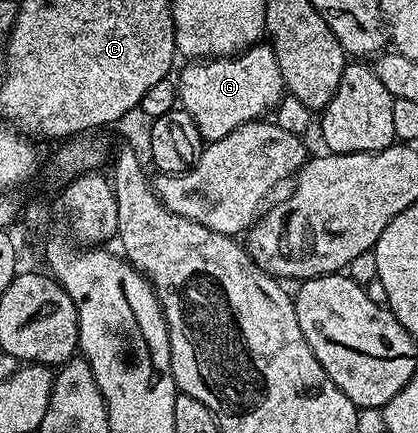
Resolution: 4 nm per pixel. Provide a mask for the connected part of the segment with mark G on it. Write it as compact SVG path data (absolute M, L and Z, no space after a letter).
M258 44L247 47L246 50L233 57L207 58L204 60L193 60L181 70L181 75L176 75L177 96L180 109L188 112L199 128L202 139L206 143L218 142L227 136L227 132L235 132L248 122L255 122L266 117L268 110L273 110L280 100L281 94L286 93L285 81L279 72L279 60L275 56L272 46Z

